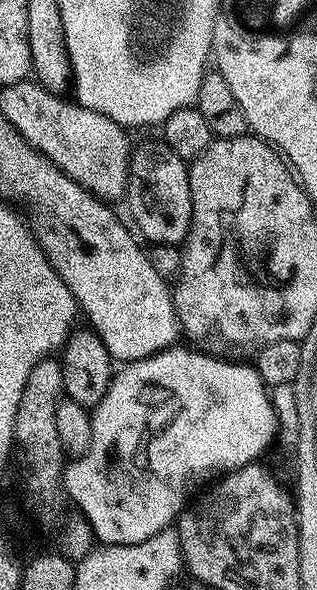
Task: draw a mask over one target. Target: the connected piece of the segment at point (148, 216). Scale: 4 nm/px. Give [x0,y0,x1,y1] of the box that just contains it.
[125,138,193,246]

